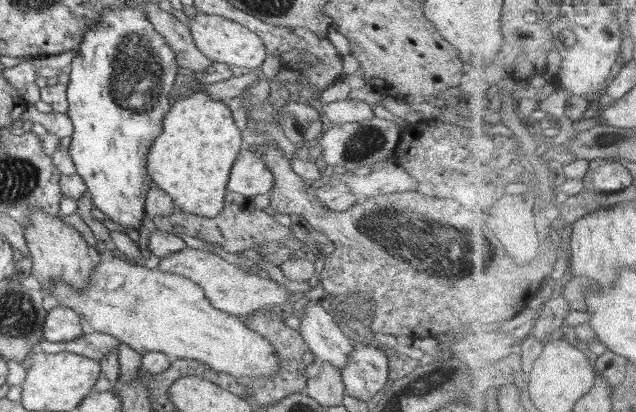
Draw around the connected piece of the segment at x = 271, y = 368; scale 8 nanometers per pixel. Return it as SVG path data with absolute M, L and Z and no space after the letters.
M112 255L109 256L111 256L111 260L99 262L99 264L91 271L91 274L88 276L87 286L82 288L80 291L76 291L76 288L73 285L66 283L64 280L55 281L54 285L51 285L50 288L52 288L52 294L55 300L59 303L59 306L71 308L75 313L83 316L83 318L86 319L94 329L118 338L120 342L125 342L127 346L130 346L135 350L135 352L139 352L141 355L144 355L146 352L155 351L171 355L175 358L193 359L205 363L209 368L212 368L219 373L226 372L227 374L231 374L236 377L264 377L269 376L269 374L273 374L273 372L277 372L277 357L273 352L273 347L271 346L270 341L257 331L247 326L242 318L229 315L224 311L214 308L209 303L209 300L207 300L203 288L201 288L198 284L195 284L192 280L189 280L181 275L161 272L159 268L149 269L145 267L144 264L135 263L133 265L129 262L125 262L125 260L119 259L118 257L114 257Z

